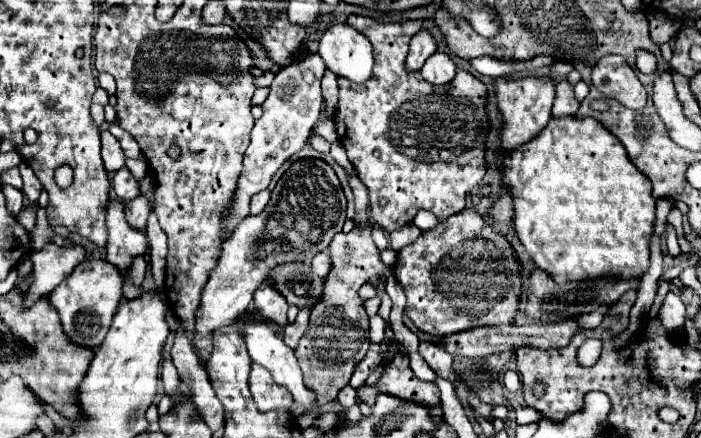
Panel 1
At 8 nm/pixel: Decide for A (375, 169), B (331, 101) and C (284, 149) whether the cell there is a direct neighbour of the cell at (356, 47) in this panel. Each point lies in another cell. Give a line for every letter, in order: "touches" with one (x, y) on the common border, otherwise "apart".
A: touches (372, 55)
B: touches (332, 72)
C: touches (322, 60)

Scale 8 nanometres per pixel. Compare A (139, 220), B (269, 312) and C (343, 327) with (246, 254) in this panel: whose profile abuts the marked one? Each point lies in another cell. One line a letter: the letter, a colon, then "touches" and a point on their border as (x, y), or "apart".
A: apart
B: touches (253, 294)
C: touches (332, 239)

